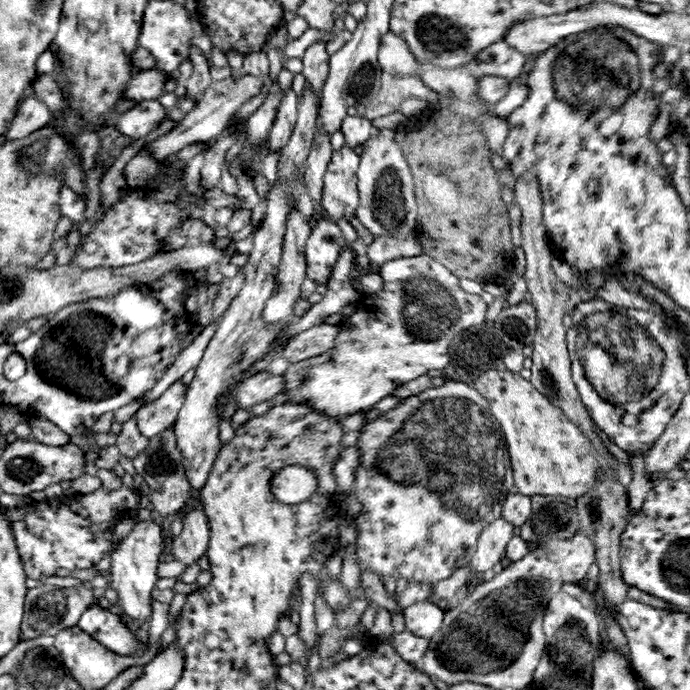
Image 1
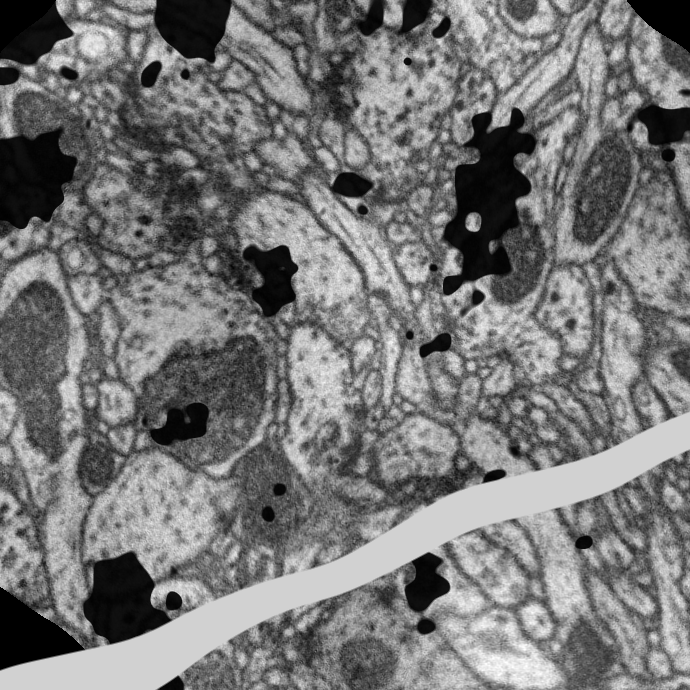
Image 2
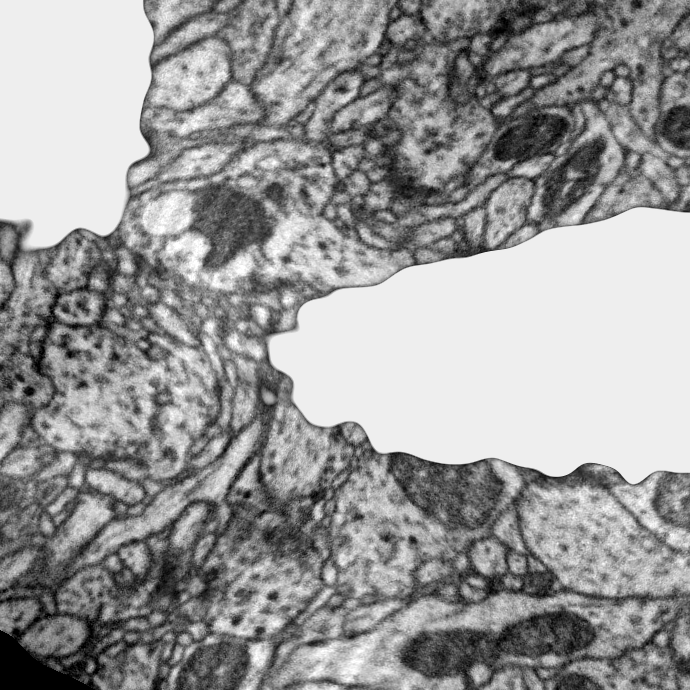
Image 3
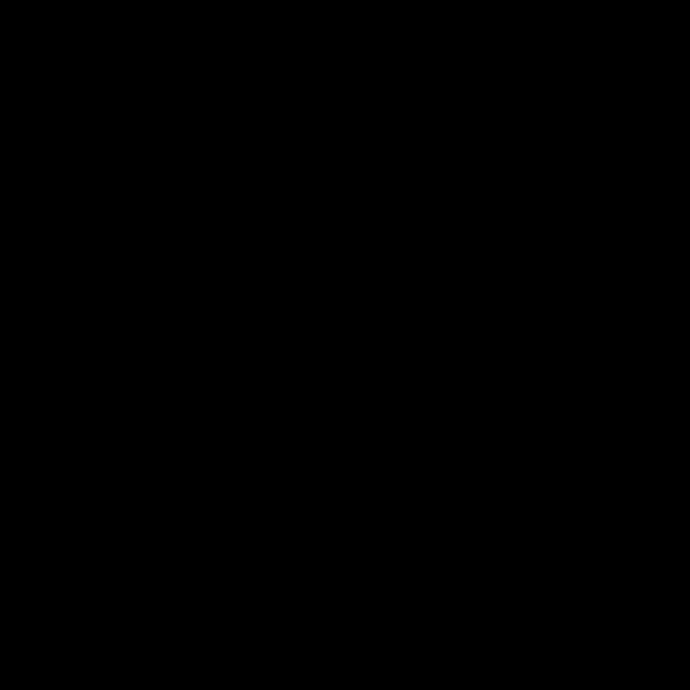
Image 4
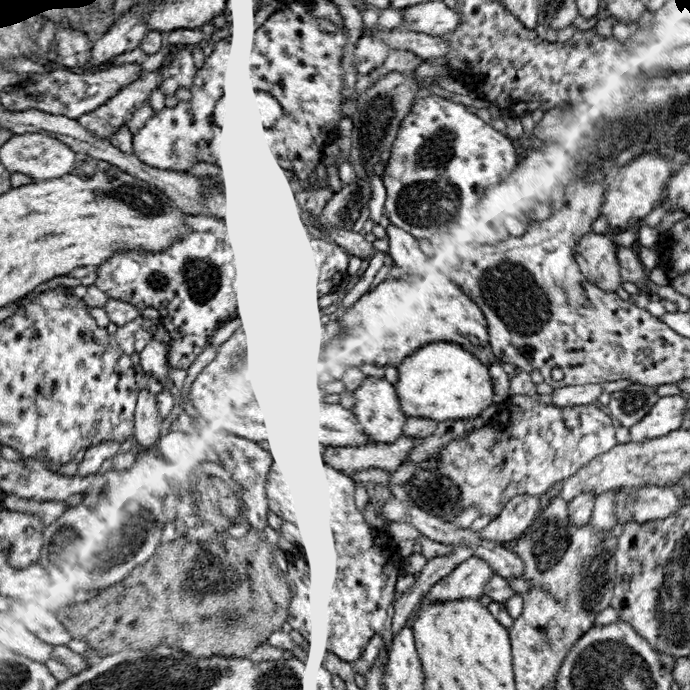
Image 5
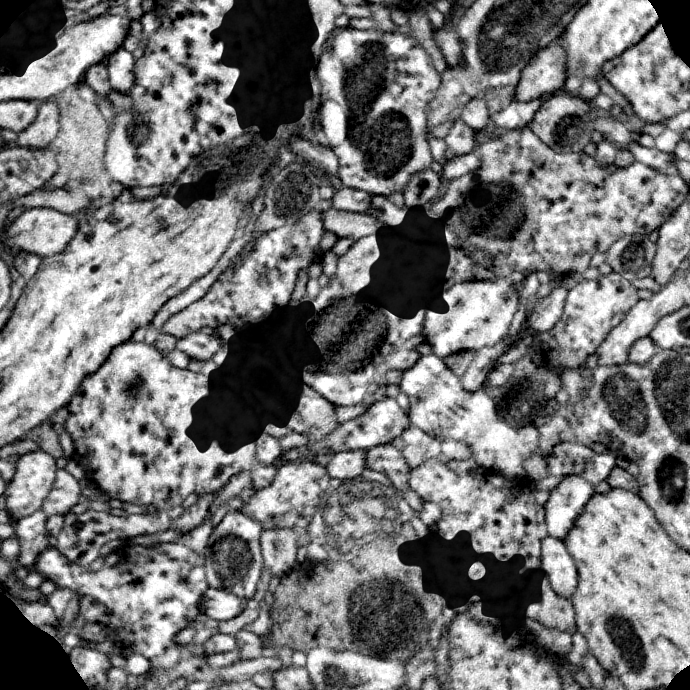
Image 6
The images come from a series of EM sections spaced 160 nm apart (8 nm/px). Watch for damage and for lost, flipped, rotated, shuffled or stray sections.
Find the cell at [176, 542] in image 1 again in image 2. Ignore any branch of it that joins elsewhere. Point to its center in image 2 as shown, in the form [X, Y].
[284, 157]

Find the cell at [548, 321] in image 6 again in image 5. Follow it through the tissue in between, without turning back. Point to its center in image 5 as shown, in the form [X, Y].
[569, 394]

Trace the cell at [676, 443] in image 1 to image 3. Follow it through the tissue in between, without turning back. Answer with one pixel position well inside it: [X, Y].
[439, 649]

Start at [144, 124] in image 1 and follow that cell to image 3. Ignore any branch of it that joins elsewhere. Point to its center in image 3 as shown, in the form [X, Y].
[242, 224]

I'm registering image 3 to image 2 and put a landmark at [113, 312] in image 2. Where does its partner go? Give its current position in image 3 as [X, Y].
[389, 583]

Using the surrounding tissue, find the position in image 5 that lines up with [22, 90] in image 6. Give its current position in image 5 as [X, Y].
[78, 24]

